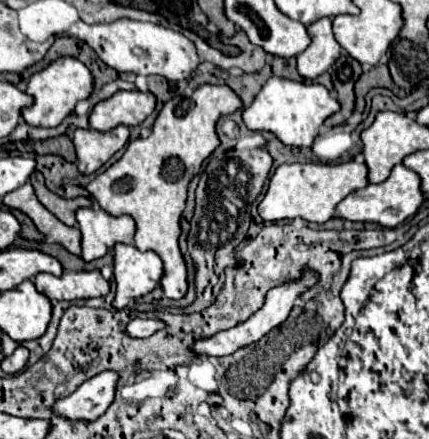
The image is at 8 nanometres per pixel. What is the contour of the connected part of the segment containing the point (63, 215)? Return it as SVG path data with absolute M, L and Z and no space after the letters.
M34 172L34 174L30 176L30 184L34 186L38 200L40 200L54 216L60 216L60 220L64 220L64 224L68 224L68 226L76 226L76 210L78 210L78 208L92 204L92 200L90 200L90 198L84 198L84 196L66 200L66 198L60 198L58 194L50 192L50 190L44 186L44 176L42 176L40 172Z

